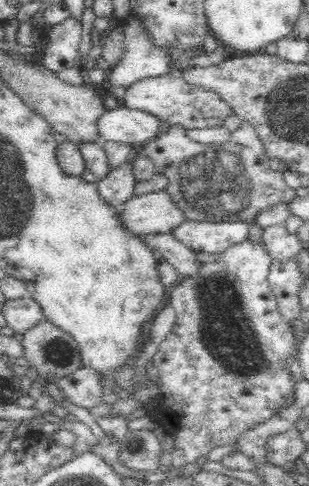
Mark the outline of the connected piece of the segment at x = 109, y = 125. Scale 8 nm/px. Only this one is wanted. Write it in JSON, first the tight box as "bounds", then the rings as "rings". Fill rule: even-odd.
{"bounds":[99,104,166,146],"rings":[[[123,104],[107,110],[99,120],[100,135],[105,141],[126,142],[135,146],[158,138],[166,126],[163,118]]]}

